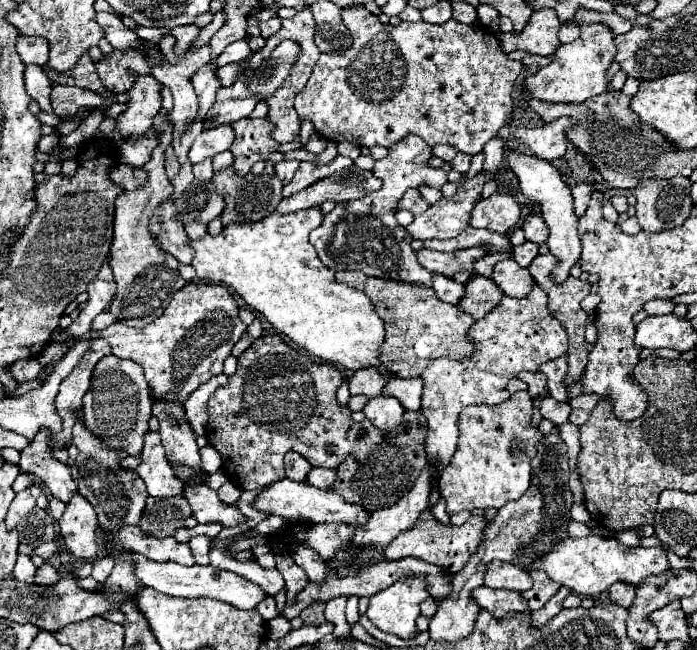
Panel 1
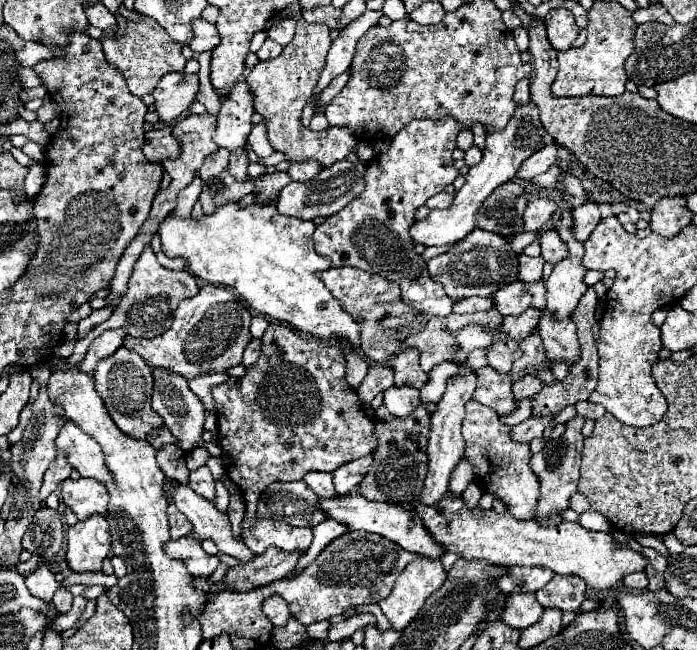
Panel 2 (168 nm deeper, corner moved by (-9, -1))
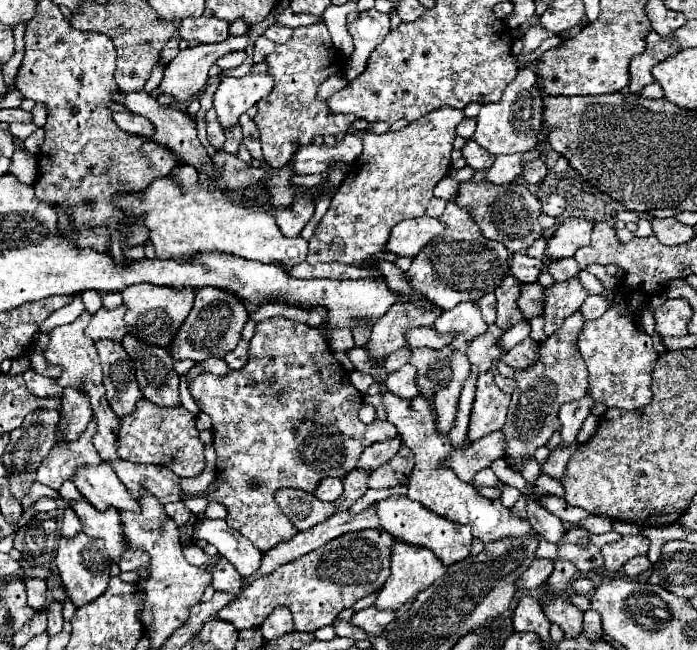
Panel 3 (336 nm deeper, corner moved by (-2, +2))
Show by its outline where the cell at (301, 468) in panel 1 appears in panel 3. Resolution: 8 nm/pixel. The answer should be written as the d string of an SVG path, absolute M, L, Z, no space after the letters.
M326 478L322 480L322 484L318 484L318 488L314 490L314 496L326 502L332 502L334 498L338 498L342 494L342 480L334 480L334 478Z

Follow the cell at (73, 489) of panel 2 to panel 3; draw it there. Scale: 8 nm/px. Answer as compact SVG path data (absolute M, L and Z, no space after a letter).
M86 498L74 500L74 502L70 502L70 506L76 512L76 516L80 518L84 532L88 536L102 538L106 544L108 556L114 562L118 562L120 554L126 550L126 540L122 534L122 522L118 518L118 512L114 512L114 508L108 508L106 512L98 512Z

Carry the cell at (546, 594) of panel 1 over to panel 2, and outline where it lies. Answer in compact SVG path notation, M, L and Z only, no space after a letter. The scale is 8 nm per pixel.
M553 575L553 579L537 591L537 601L545 609L561 609L563 613L581 613L581 603L585 599L585 581L577 575Z

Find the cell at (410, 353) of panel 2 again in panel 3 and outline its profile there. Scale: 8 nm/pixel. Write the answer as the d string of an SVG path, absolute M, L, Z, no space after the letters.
M452 346L442 350L434 348L410 348L410 364L416 366L416 386L422 396L432 398L432 394L442 388L450 380L450 364L448 356L452 354Z

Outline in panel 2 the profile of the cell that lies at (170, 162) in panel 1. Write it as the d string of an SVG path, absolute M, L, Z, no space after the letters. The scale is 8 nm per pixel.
M155 127L145 133L145 145L143 153L149 161L165 161L165 159L175 159L179 155L177 139L171 137L171 127Z

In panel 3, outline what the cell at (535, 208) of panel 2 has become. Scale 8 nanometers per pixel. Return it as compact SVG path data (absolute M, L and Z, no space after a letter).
M550 194L550 196L542 198L540 202L542 202L542 214L554 216L554 218L560 216L562 210L564 210L564 206L566 206L566 202L564 202L564 198L560 194Z

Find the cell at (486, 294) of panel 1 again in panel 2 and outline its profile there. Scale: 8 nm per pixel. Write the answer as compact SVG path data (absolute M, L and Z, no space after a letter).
M521 281L501 287L495 295L495 309L501 315L521 315L531 307L531 293Z

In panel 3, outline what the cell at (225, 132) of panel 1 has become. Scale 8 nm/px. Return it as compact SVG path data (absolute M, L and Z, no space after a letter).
M248 74L244 78L224 78L214 94L214 110L224 130L234 126L238 118L272 90L272 76Z

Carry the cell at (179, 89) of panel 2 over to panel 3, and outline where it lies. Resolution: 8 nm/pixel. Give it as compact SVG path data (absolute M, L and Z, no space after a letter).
M248 32L246 34L240 34L240 36L228 36L224 42L220 44L200 44L200 46L194 46L194 48L186 48L182 50L166 68L164 68L164 78L162 82L158 84L158 90L172 96L174 100L178 102L186 102L186 100L192 100L208 82L208 70L210 66L224 54L228 52L234 52L234 50L244 50L248 46L250 38L248 38Z

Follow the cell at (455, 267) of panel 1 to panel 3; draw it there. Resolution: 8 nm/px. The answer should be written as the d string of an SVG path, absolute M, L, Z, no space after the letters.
M448 204L444 214L440 218L446 218L448 224L448 232L436 236L434 240L430 240L428 246L422 248L422 252L414 258L410 270L406 272L410 284L414 290L422 292L426 298L434 300L434 304L438 304L442 310L452 310L456 304L460 302L468 302L468 300L478 300L488 292L494 292L498 288L498 284L502 284L502 280L508 276L510 270L510 254L506 250L506 246L502 242L494 242L494 240L486 240L478 228L476 222L472 222L470 214L464 208L458 208L456 204Z

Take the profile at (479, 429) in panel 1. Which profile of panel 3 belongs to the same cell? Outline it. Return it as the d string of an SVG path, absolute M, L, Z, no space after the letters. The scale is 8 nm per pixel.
M526 498L526 520L530 522L530 526L548 542L558 542L566 532L566 526L562 524L562 520L558 516L554 516L552 512L548 512L546 508L542 508L542 504L534 498Z

